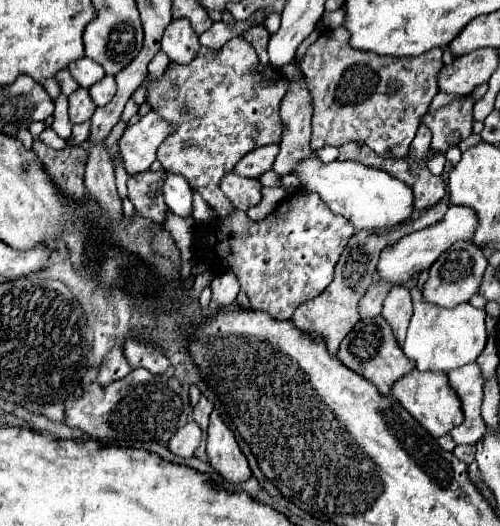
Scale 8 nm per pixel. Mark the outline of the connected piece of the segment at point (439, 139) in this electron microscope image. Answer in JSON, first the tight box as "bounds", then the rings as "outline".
{"bounds":[423,96,473,152],"outline":[[[465,96],[441,110],[427,112],[427,116],[423,118],[423,124],[431,128],[433,132],[431,146],[437,152],[445,152],[449,146],[457,146],[467,136],[471,136],[473,132],[471,110],[473,110],[473,98]]]}

